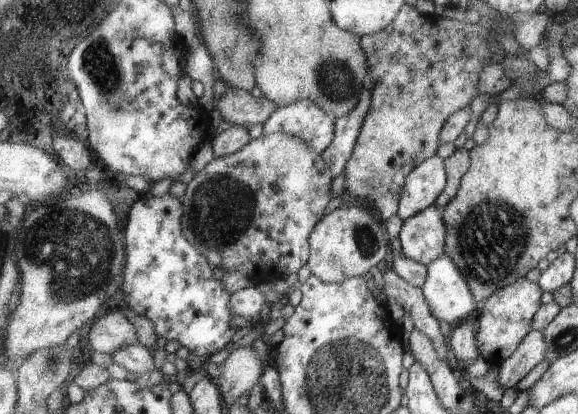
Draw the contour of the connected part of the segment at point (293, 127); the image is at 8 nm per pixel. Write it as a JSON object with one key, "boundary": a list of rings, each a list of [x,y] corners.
{"boundary":[[[304,99],[289,107],[281,107],[263,128],[267,135],[285,132],[299,136],[322,154],[336,138],[337,121],[333,113],[321,109],[315,101]]]}

